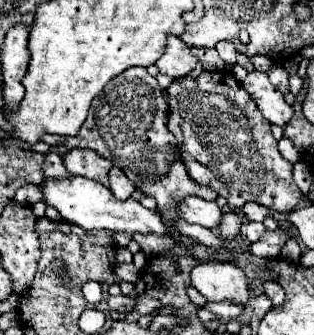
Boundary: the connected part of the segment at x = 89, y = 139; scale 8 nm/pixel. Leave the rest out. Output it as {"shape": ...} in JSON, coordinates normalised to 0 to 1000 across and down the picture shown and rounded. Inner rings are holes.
{"shape":[[[459,200],[401,206],[306,284],[255,397],[242,409],[217,409],[217,421],[178,451],[185,463],[210,463],[229,445],[306,451],[318,469],[357,481],[363,499],[389,504],[395,522],[427,546],[433,570],[490,588],[503,606],[503,636],[516,642],[548,707],[605,707],[675,743],[707,737],[707,719],[682,690],[637,672],[605,672],[567,636],[567,606],[592,588],[624,582],[656,600],[682,600],[694,576],[669,558],[618,546],[586,504],[586,487],[567,475],[567,427],[529,379],[522,266],[503,260],[497,230],[484,230]]]}

